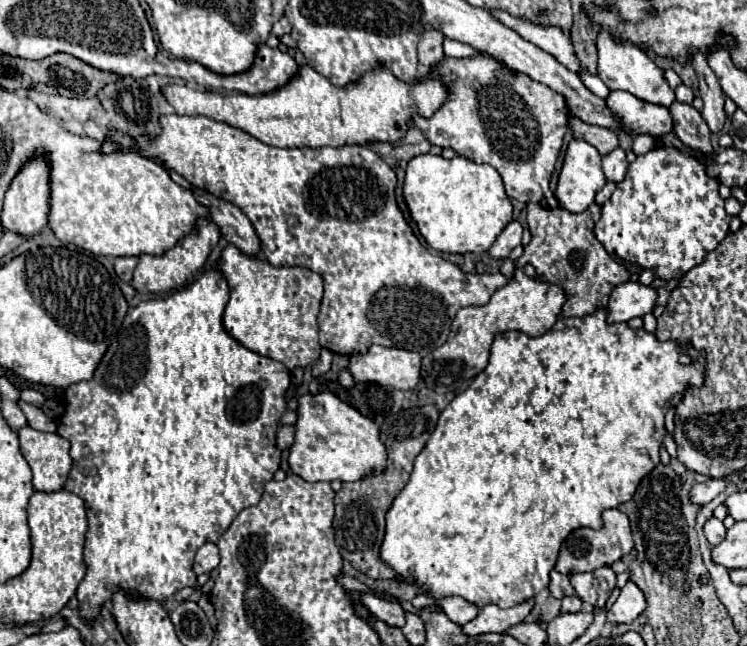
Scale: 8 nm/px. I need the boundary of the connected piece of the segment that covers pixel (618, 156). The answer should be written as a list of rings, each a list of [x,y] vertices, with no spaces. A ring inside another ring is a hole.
[[[615,148],[613,152],[603,156],[603,172],[605,172],[605,178],[613,182],[621,182],[625,178],[627,158],[621,148]]]

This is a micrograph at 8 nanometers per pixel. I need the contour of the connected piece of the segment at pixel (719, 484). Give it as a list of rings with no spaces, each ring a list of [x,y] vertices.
[[[711,478],[703,484],[695,484],[689,492],[689,500],[695,504],[695,506],[705,506],[707,502],[711,502],[719,492],[723,492],[725,484],[731,480],[729,478]]]

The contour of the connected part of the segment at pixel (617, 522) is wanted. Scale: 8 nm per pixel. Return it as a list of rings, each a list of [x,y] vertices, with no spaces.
[[[617,508],[605,510],[603,512],[603,528],[593,530],[593,528],[577,528],[573,530],[567,540],[561,544],[561,552],[555,564],[555,570],[559,570],[561,574],[577,574],[577,572],[593,572],[601,566],[611,566],[615,560],[623,558],[625,554],[629,554],[633,548],[633,536],[631,536],[631,528],[629,528],[629,518],[619,512]]]

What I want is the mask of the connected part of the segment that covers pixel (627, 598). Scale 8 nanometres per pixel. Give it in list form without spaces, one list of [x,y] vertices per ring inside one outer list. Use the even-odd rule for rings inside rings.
[[[627,582],[621,588],[621,594],[617,598],[617,602],[611,606],[611,610],[607,612],[607,620],[609,622],[619,622],[619,624],[629,624],[633,622],[641,612],[645,610],[645,598],[643,592],[637,588],[635,582]]]

